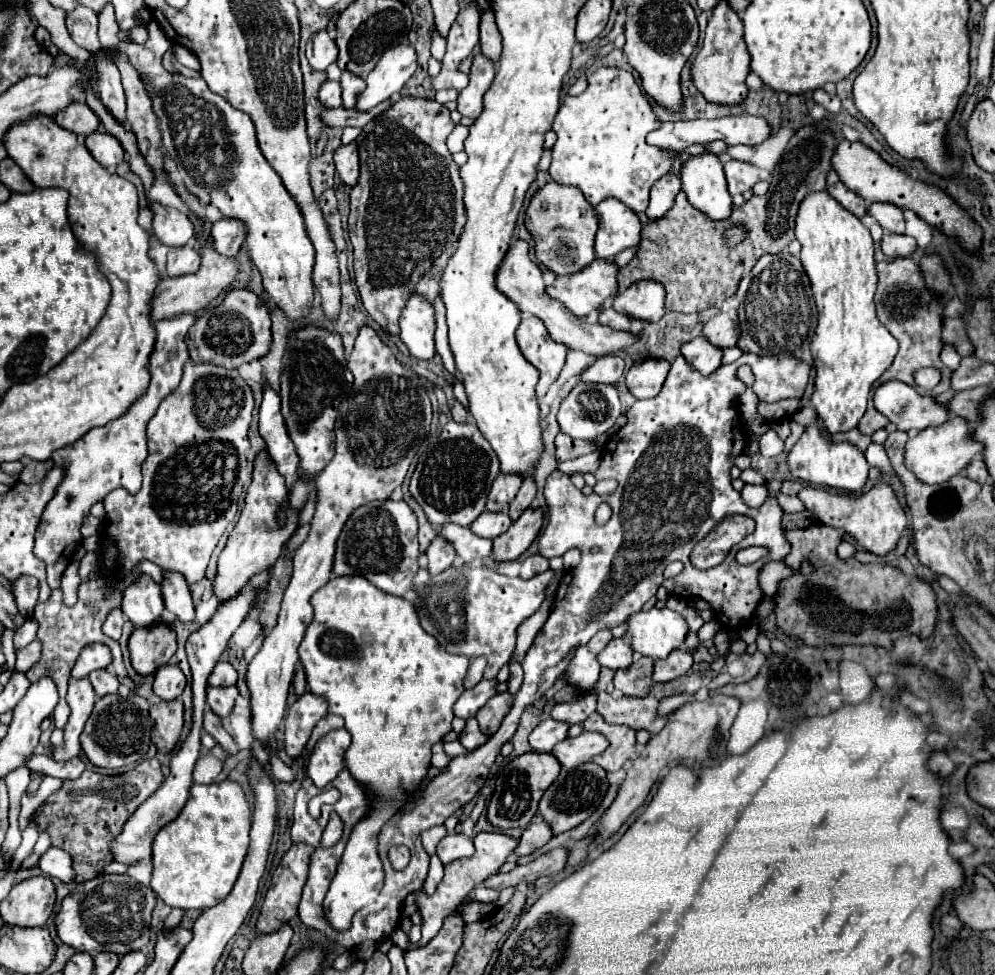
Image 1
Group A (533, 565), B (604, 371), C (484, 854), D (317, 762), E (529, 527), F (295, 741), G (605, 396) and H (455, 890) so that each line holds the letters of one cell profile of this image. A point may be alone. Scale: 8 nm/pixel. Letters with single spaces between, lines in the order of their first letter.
A
B
C H
D
E
F
G

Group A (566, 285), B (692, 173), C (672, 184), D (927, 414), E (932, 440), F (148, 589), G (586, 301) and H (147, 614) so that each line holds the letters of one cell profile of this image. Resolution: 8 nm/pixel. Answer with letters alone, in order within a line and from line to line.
A G
B
C
D
E
F H

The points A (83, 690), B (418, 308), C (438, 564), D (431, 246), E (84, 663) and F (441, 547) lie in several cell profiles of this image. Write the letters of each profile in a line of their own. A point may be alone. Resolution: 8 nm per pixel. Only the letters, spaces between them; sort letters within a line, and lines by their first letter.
A
B
C F
D
E

